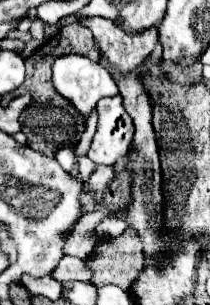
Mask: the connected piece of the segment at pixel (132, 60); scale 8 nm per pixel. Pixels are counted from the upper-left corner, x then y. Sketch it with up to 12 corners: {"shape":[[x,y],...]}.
{"shape":[[84,18],[102,62],[118,74],[138,68],[158,28],[126,34],[116,22]]}

